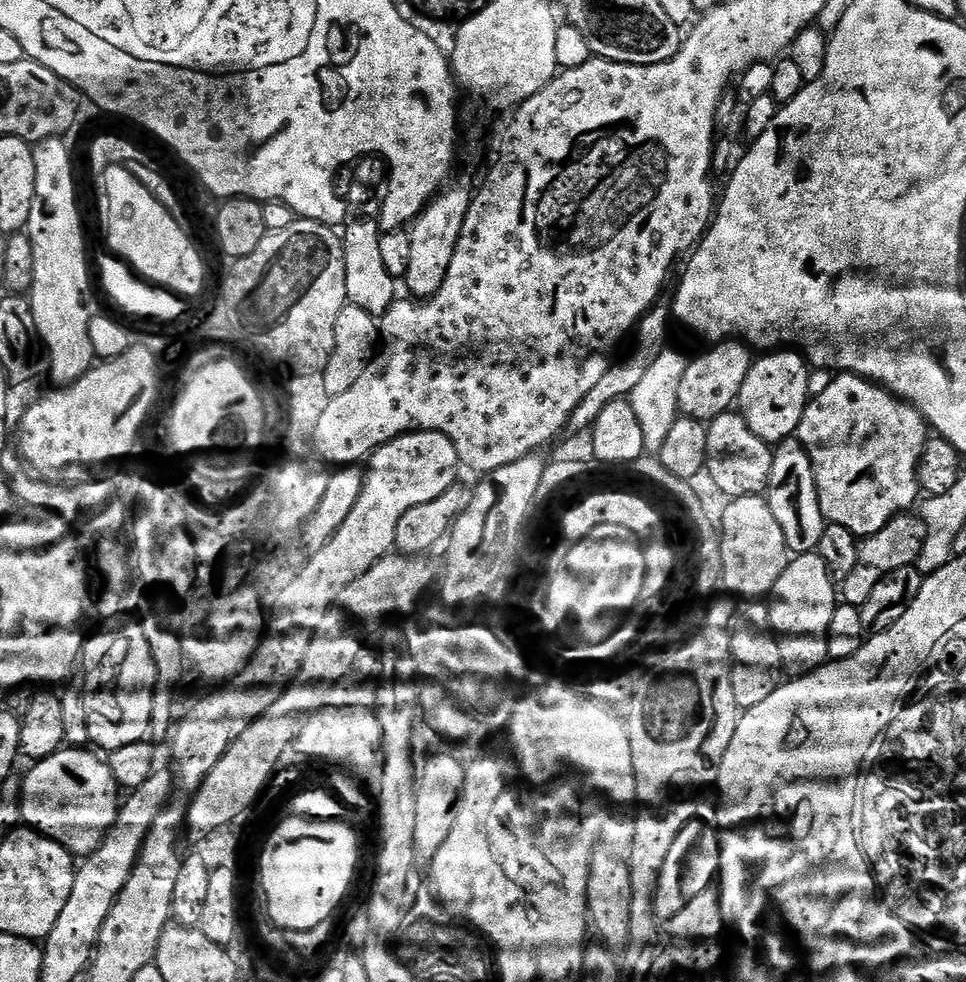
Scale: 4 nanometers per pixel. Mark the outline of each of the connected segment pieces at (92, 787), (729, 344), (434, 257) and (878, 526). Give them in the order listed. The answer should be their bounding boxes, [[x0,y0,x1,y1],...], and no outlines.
[[20,746,118,858],[678,338,754,422],[406,183,473,298],[795,374,930,538]]

